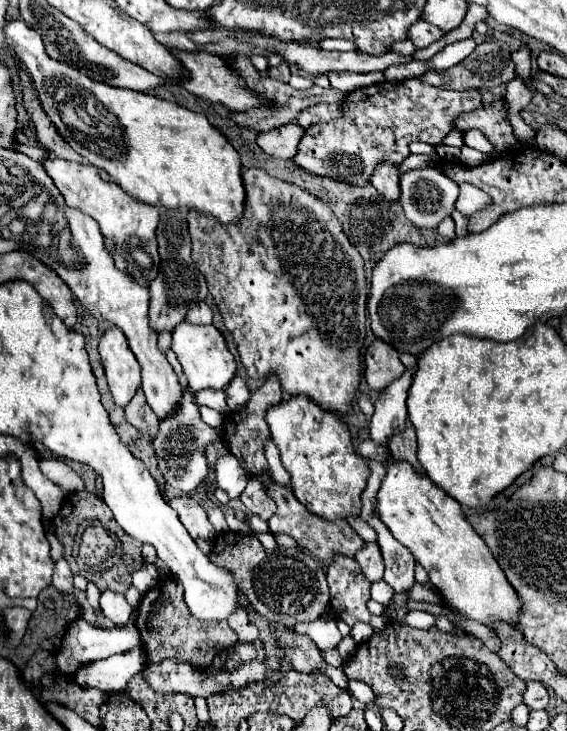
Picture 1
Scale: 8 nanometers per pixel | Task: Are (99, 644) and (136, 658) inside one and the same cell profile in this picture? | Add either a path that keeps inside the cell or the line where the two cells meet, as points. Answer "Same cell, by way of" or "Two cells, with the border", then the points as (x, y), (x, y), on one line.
Two cells, with the border (72, 679), (75, 672), (88, 663), (104, 660), (115, 654), (124, 654), (135, 648), (142, 647)

